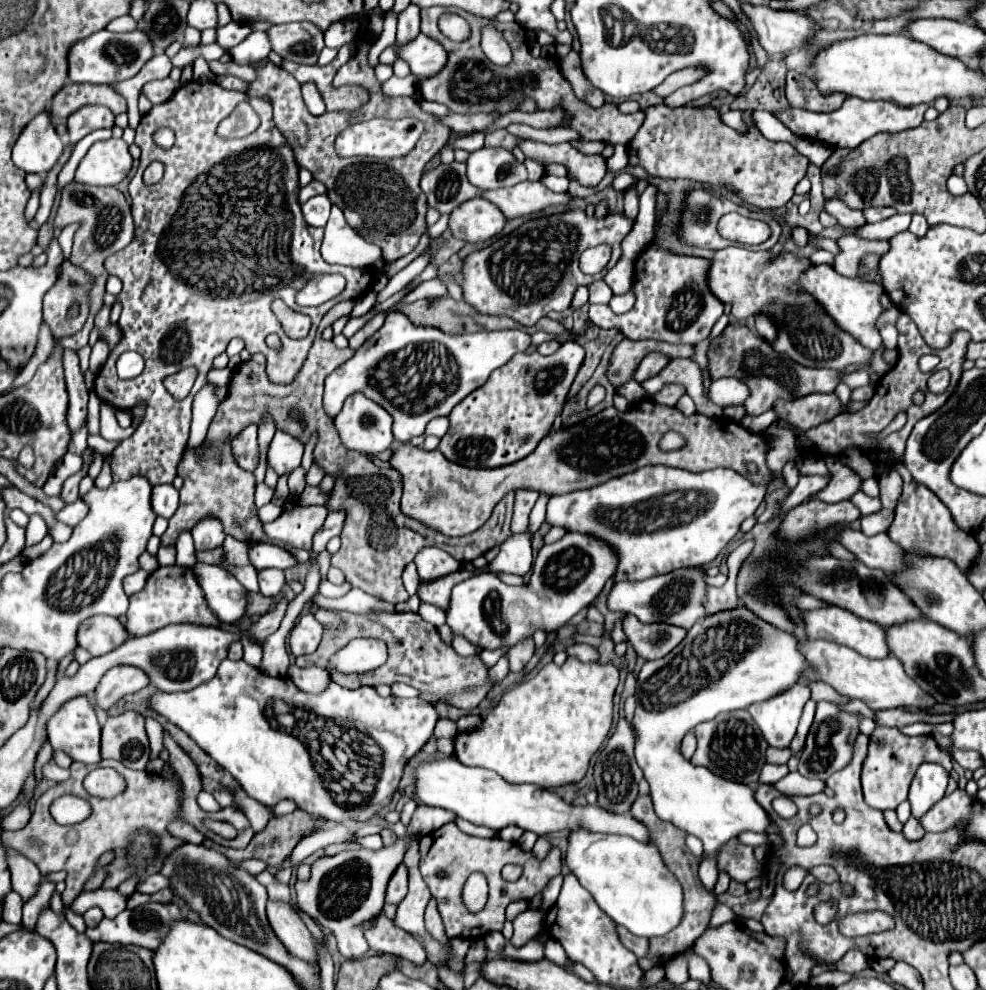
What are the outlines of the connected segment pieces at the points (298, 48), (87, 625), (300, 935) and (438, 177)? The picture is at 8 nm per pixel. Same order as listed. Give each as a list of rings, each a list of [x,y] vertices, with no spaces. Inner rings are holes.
[[[311,22],[279,24],[267,30],[273,50],[285,58],[299,64],[317,64],[321,50],[325,48],[323,32]]]
[[[93,616],[85,620],[77,636],[79,646],[89,650],[91,656],[101,656],[115,650],[121,642],[125,642],[125,638],[131,638],[131,634],[113,616]]]
[[[267,900],[267,916],[271,922],[271,928],[279,936],[279,940],[287,946],[287,950],[303,958],[307,962],[317,962],[317,952],[313,946],[313,936],[303,924],[297,910],[293,910],[287,902]]]
[[[457,160],[451,164],[439,164],[425,172],[421,188],[427,196],[429,208],[437,208],[441,214],[453,212],[461,202],[479,194],[479,190],[467,180],[465,162]]]

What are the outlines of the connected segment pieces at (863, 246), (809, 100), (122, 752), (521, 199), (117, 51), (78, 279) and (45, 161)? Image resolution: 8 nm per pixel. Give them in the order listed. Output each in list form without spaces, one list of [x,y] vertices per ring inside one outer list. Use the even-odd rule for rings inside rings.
[[[845,236],[839,240],[839,248],[841,254],[835,256],[835,270],[839,274],[881,284],[879,266],[875,266],[873,270],[863,270],[861,258],[865,258],[865,254],[875,254],[877,258],[883,258],[885,250],[889,250],[889,242],[869,242],[857,236]]]
[[[795,70],[787,72],[787,84],[785,84],[785,96],[791,106],[805,108],[811,112],[833,112],[837,110],[847,96],[843,94],[831,94],[821,96],[817,86],[813,86],[813,80],[805,74],[797,74]]]
[[[129,710],[107,718],[101,736],[103,758],[115,758],[133,770],[146,770],[149,754],[145,718],[141,714]]]
[[[521,182],[511,188],[497,188],[487,190],[481,194],[485,200],[493,202],[505,218],[519,218],[529,216],[533,212],[541,212],[553,204],[567,204],[569,194],[555,194],[545,188],[541,182]]]
[[[99,30],[91,34],[89,38],[73,44],[69,50],[69,80],[73,82],[89,82],[89,84],[113,84],[127,78],[133,78],[147,60],[151,60],[155,54],[153,44],[149,42],[149,36],[143,30],[133,32],[109,32]]]
[[[65,262],[63,276],[59,276],[59,280],[43,298],[43,320],[49,324],[55,340],[61,336],[75,334],[85,324],[89,284],[91,280],[83,270],[75,268],[71,262]],[[73,286],[81,286],[81,290],[75,290]],[[71,304],[79,306],[77,316],[69,316]]]
[[[49,108],[37,114],[13,146],[13,162],[25,172],[45,174],[55,166],[63,152],[63,142],[55,132],[55,124],[49,118]]]

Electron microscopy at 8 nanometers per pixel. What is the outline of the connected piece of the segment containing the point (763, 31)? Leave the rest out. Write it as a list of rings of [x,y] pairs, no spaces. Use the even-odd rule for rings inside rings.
[[[741,4],[743,14],[751,20],[753,24],[753,34],[759,42],[759,46],[767,54],[789,54],[795,46],[801,46],[807,42],[807,38],[815,32],[815,22],[807,18],[801,12],[791,12],[791,10],[773,10],[769,6],[753,6],[753,4]]]

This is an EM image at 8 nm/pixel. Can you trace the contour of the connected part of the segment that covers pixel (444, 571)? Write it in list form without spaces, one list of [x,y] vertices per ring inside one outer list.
[[[423,548],[415,556],[415,564],[417,564],[417,570],[419,570],[421,582],[447,576],[447,574],[457,572],[461,568],[461,564],[441,548]]]

